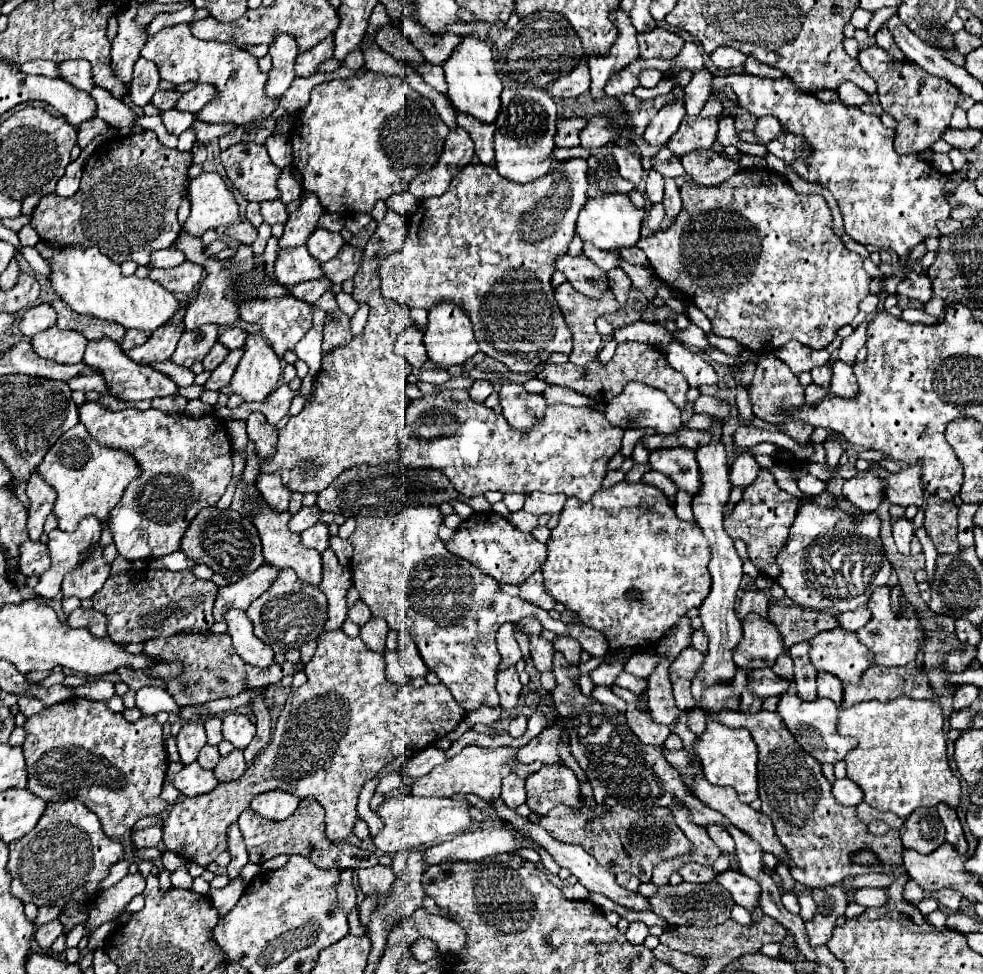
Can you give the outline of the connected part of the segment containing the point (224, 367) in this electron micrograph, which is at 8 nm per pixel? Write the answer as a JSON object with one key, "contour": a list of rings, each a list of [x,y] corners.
{"contour":[[[243,348],[231,350],[229,356],[219,364],[219,368],[211,372],[211,378],[205,382],[205,388],[207,390],[221,390],[223,386],[227,386],[235,368],[237,368],[237,364],[239,364],[239,360],[241,360],[241,356],[243,356],[243,352],[245,352]]]}

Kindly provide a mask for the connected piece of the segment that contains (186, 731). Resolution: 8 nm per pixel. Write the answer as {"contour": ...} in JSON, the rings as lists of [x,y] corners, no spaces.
{"contour":[[[201,720],[185,722],[175,740],[177,740],[177,748],[179,748],[179,756],[181,756],[183,764],[195,762],[199,756],[199,750],[205,746],[203,722]]]}

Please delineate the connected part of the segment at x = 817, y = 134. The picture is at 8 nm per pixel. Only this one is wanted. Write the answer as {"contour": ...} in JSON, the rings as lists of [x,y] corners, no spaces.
{"contour":[[[729,74],[729,76],[716,76],[712,81],[714,92],[720,92],[723,88],[733,88],[733,92],[739,98],[741,108],[749,110],[755,118],[765,118],[765,116],[775,116],[781,120],[783,128],[791,134],[797,134],[805,138],[809,144],[809,156],[797,158],[791,162],[791,168],[805,178],[807,182],[815,182],[825,186],[833,198],[837,200],[841,212],[843,212],[843,224],[845,224],[845,234],[849,234],[855,242],[863,246],[871,246],[873,250],[893,250],[897,252],[898,261],[904,265],[904,269],[895,275],[883,276],[879,278],[881,282],[881,296],[895,294],[899,282],[910,274],[925,274],[919,264],[907,264],[907,252],[923,242],[927,236],[939,236],[937,222],[939,220],[949,220],[951,218],[951,204],[949,198],[945,196],[945,186],[955,180],[955,172],[943,174],[935,170],[931,164],[925,164],[917,154],[907,154],[901,156],[893,150],[893,138],[895,130],[889,130],[883,126],[879,116],[875,114],[865,114],[855,106],[845,106],[841,102],[821,102],[813,94],[801,92],[787,76],[783,78],[763,78],[763,76],[751,76],[751,74]]]}

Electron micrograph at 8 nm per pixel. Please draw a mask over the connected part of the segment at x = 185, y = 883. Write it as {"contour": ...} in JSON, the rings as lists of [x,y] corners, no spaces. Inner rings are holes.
{"contour":[[[181,868],[181,870],[177,870],[177,872],[171,874],[171,882],[173,882],[175,888],[185,888],[185,890],[187,890],[187,888],[191,888],[193,878],[189,876],[187,868]]]}

